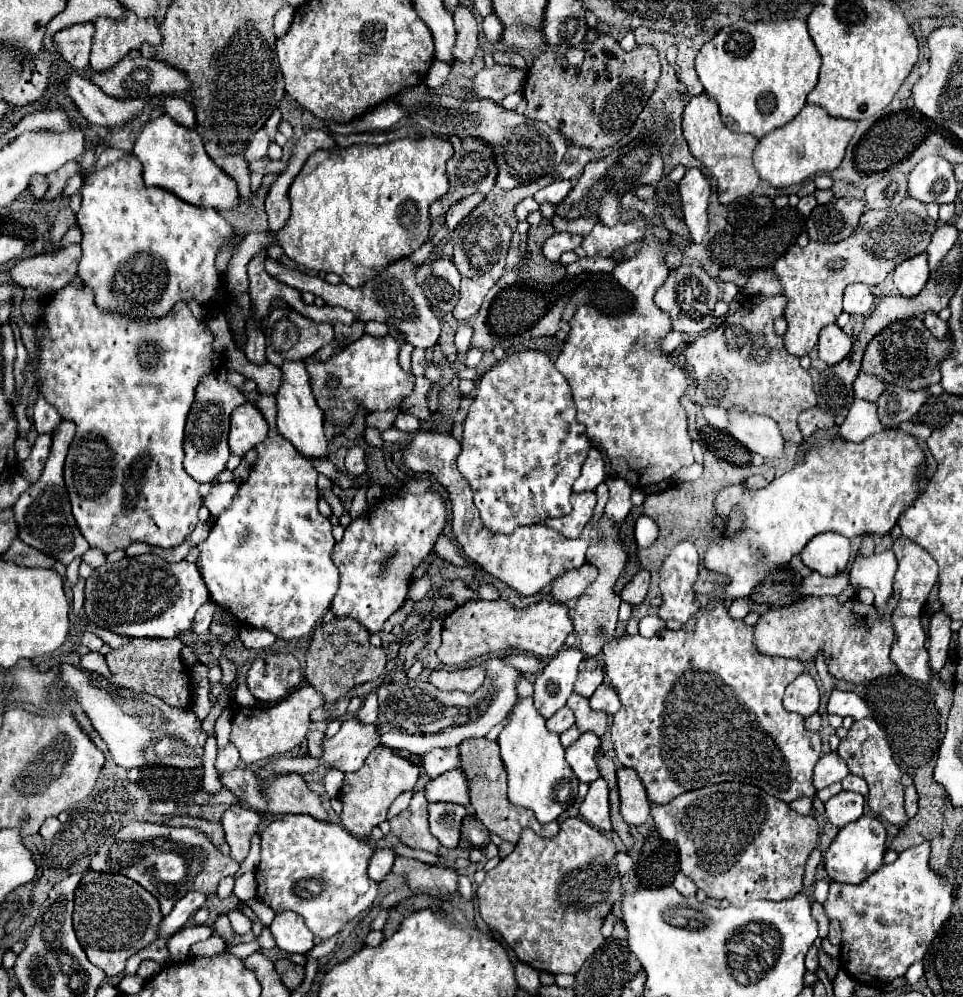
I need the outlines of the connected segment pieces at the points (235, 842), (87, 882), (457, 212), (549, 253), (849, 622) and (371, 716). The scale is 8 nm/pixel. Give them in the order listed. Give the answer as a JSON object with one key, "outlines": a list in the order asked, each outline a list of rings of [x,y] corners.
{"outlines":[[[[232,805],[222,815],[222,827],[226,843],[230,847],[230,859],[244,861],[250,851],[250,837],[260,825],[260,815],[244,809],[240,805]]],[[[84,871],[82,881],[74,893],[74,931],[90,959],[108,977],[120,975],[126,967],[126,959],[148,947],[160,929],[162,913],[154,895],[150,895],[136,881],[120,873]]],[[[478,193],[460,199],[458,203],[454,203],[454,205],[448,209],[448,213],[446,213],[446,217],[444,217],[444,225],[446,225],[448,229],[456,229],[456,225],[458,225],[474,207],[478,207],[482,201],[484,201],[484,195],[478,195]]],[[[554,233],[546,243],[544,243],[544,255],[550,261],[558,261],[564,251],[576,249],[582,243],[582,235],[572,235],[572,233]]],[[[892,593],[882,609],[860,603],[858,597],[850,597],[844,605],[838,597],[802,597],[800,601],[766,611],[754,627],[756,649],[764,655],[798,657],[800,661],[812,661],[820,653],[826,659],[830,675],[850,683],[868,683],[872,679],[896,673],[896,665],[890,661],[890,645],[894,641],[892,611],[898,603],[898,595]]],[[[374,691],[368,693],[368,697],[364,699],[364,703],[362,703],[362,707],[360,707],[358,715],[356,715],[356,719],[360,723],[372,723],[376,719],[376,713],[378,713],[378,703],[376,701],[378,701],[376,693]]]]}

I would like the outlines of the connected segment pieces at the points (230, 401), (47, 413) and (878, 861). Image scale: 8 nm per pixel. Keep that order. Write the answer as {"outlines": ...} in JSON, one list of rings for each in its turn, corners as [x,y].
{"outlines":[[[[216,371],[206,377],[196,387],[196,399],[190,407],[188,421],[186,421],[186,437],[184,437],[184,469],[190,477],[198,483],[212,483],[212,479],[226,469],[226,461],[230,457],[228,449],[228,429],[230,429],[230,415],[236,407],[244,405],[246,397],[226,381],[226,371]]],[[[38,395],[38,401],[34,405],[34,427],[38,433],[52,433],[58,423],[62,421],[62,415],[58,413],[58,409],[54,409],[54,405],[46,403],[44,395]]],[[[862,815],[860,819],[840,827],[834,843],[830,843],[830,847],[824,853],[824,867],[834,881],[862,883],[866,879],[866,875],[874,873],[882,865],[882,857],[886,851],[884,843],[886,843],[884,825],[874,817]]]]}

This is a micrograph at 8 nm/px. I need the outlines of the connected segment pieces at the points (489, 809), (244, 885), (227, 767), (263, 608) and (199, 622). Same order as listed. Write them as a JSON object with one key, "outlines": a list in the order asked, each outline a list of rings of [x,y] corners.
{"outlines":[[[[482,737],[482,739],[468,739],[466,743],[462,743],[462,769],[470,777],[472,807],[476,811],[476,817],[484,823],[484,827],[488,831],[498,833],[504,841],[510,841],[510,843],[516,843],[520,839],[522,827],[532,827],[540,837],[552,837],[554,833],[558,833],[558,821],[550,821],[550,823],[542,825],[542,823],[538,823],[536,815],[532,815],[532,811],[518,807],[518,805],[512,805],[508,801],[506,769],[504,769],[504,763],[500,759],[500,751],[498,751],[496,741]]],[[[244,873],[236,879],[234,891],[232,891],[240,901],[248,901],[257,896],[257,883],[254,879],[254,873]]],[[[230,743],[228,747],[224,747],[224,749],[218,751],[218,757],[216,757],[216,771],[218,771],[218,773],[232,771],[232,769],[238,767],[238,761],[240,761],[238,749],[234,747],[234,743]]],[[[274,429],[268,431],[264,443],[256,447],[258,459],[250,467],[250,477],[240,483],[232,497],[232,503],[214,521],[206,541],[198,543],[200,559],[198,567],[210,591],[210,597],[230,611],[236,621],[266,629],[280,639],[304,637],[314,631],[316,621],[328,611],[338,591],[338,569],[330,559],[334,547],[332,523],[318,511],[318,471],[308,459],[302,459],[286,439]]],[[[206,603],[198,609],[196,613],[196,619],[194,619],[194,625],[192,625],[192,633],[196,635],[202,635],[202,633],[208,633],[208,627],[212,623],[212,617],[214,617],[214,603]]]]}

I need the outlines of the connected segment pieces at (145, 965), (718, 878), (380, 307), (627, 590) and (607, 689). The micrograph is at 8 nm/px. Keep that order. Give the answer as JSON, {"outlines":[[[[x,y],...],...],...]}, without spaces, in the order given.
{"outlines":[[[[144,960],[139,965],[137,975],[140,975],[144,980],[149,981],[157,973],[162,970],[161,966],[152,960]]],[[[746,783],[706,785],[678,795],[670,805],[652,805],[652,817],[660,835],[674,841],[680,851],[680,871],[690,877],[712,899],[726,899],[742,907],[750,899],[782,901],[800,893],[804,887],[804,865],[810,851],[818,845],[818,823],[812,815],[792,811],[780,799]]],[[[266,259],[266,271],[270,275],[274,275],[276,279],[280,279],[282,283],[298,289],[298,291],[310,291],[310,293],[322,297],[326,301],[326,305],[338,305],[338,307],[352,311],[364,323],[380,321],[380,323],[386,323],[390,329],[398,329],[400,333],[404,333],[410,339],[412,347],[430,349],[436,345],[436,341],[440,337],[440,321],[438,321],[436,313],[432,311],[430,303],[426,301],[420,285],[416,283],[416,277],[414,277],[416,265],[408,259],[392,263],[382,273],[378,273],[372,281],[364,283],[358,289],[350,289],[344,283],[330,285],[320,277],[312,277],[312,275],[306,275],[302,271],[292,271],[292,269],[282,267],[278,261],[272,261],[272,259]]],[[[644,569],[638,571],[638,573],[634,575],[634,579],[622,589],[622,593],[620,593],[622,601],[632,603],[632,605],[642,603],[644,597],[646,597],[646,593],[648,593],[648,585],[650,585],[650,573],[644,571]]],[[[602,683],[596,691],[594,691],[594,695],[590,697],[590,707],[592,709],[596,709],[596,711],[606,711],[608,715],[614,715],[618,709],[620,709],[620,697],[618,697],[618,693],[614,691],[614,687],[610,687],[610,685],[606,685],[606,683]]]]}

